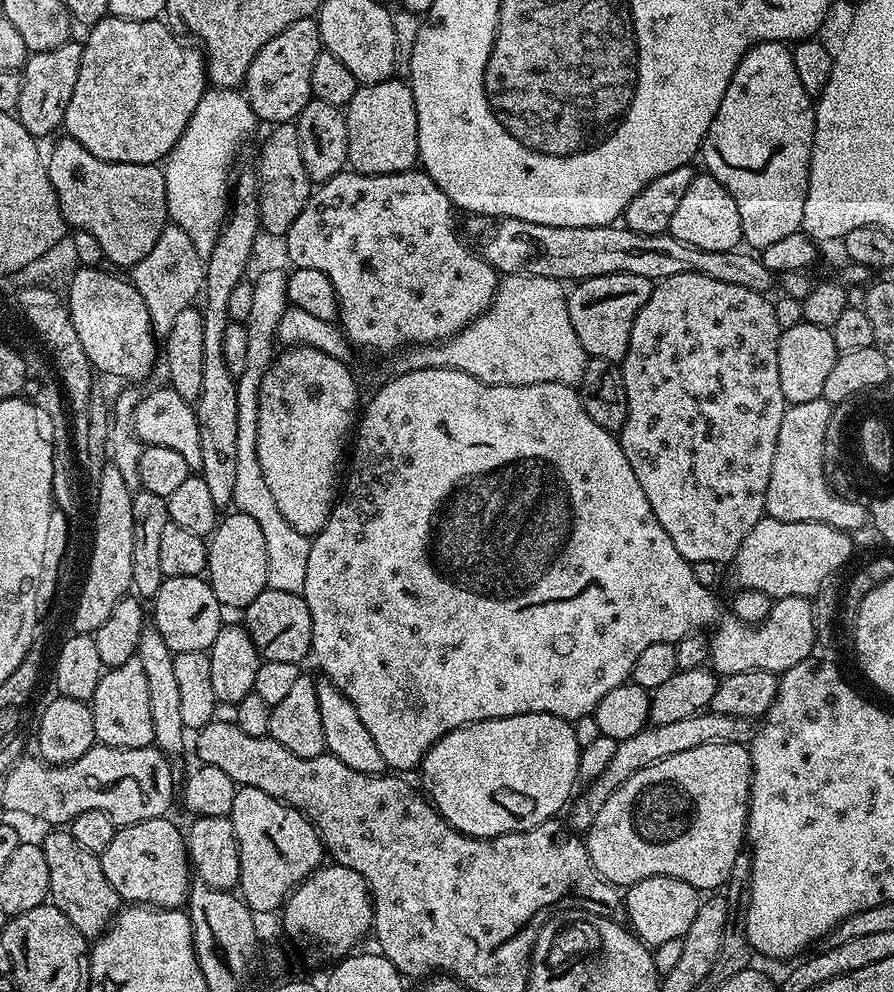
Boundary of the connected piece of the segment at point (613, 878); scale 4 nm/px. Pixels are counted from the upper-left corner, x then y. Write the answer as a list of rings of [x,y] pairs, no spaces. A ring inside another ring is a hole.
[[[707,744],[706,746],[694,746],[694,750],[682,750],[682,754],[670,754],[670,758],[662,758],[662,762],[654,762],[654,766],[646,766],[646,770],[638,770],[610,798],[602,805],[602,810],[594,818],[586,833],[586,843],[590,862],[594,870],[604,880],[617,886],[631,886],[642,882],[642,878],[654,878],[655,876],[673,876],[682,882],[690,882],[698,890],[720,890],[727,885],[730,869],[734,866],[734,858],[745,847],[746,833],[748,830],[748,797],[750,796],[750,782],[752,781],[752,754],[743,744]]]

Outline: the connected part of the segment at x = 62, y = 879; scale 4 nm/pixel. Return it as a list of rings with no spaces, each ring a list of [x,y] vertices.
[[[48,830],[44,840],[42,839],[42,847],[46,854],[46,867],[50,869],[50,890],[48,891],[50,903],[58,910],[62,910],[62,914],[66,914],[66,918],[70,918],[72,925],[84,937],[99,936],[107,929],[110,921],[122,907],[120,895],[114,890],[114,886],[110,886],[110,882],[106,882],[106,874],[102,874],[99,855],[84,849],[68,830]]]

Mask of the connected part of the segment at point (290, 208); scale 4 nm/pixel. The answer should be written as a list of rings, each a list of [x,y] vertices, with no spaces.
[[[295,123],[275,125],[260,148],[254,175],[256,178],[256,197],[260,211],[260,226],[263,231],[285,237],[294,218],[302,214],[306,202],[312,197],[314,182],[306,174],[306,162],[302,162],[302,146],[298,146],[298,130]]]

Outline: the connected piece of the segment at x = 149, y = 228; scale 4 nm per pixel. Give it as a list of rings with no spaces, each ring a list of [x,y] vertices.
[[[63,139],[53,146],[52,153],[47,153],[46,163],[65,225],[93,235],[107,263],[124,268],[120,270],[131,269],[150,254],[170,220],[163,171],[154,164],[106,162],[94,158],[77,140]]]

